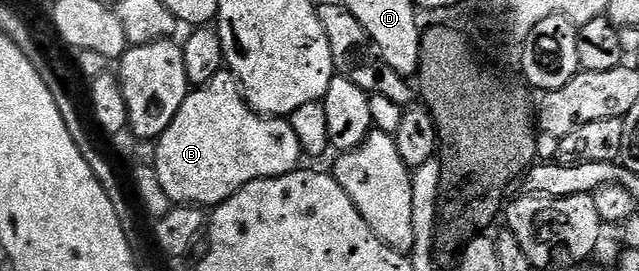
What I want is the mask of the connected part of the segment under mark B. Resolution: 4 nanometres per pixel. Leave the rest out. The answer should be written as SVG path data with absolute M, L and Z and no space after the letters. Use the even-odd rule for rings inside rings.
M226 68L217 76L213 76L213 80L188 93L177 116L173 116L173 124L165 128L155 146L156 158L153 165L157 180L161 180L161 188L165 188L165 196L169 196L172 203L200 208L220 206L245 184L258 178L280 178L292 174L300 169L302 162L299 161L304 161L305 158L297 140L297 132L293 132L290 121L279 116L256 114L247 103L235 75Z

